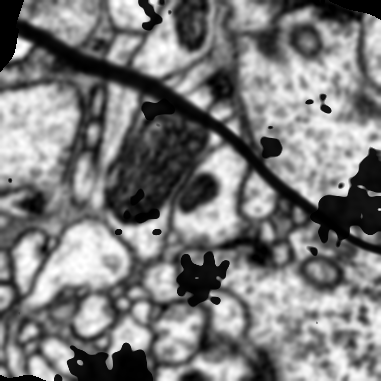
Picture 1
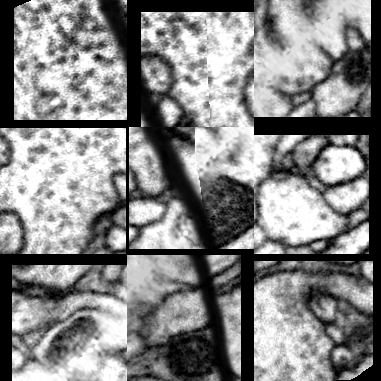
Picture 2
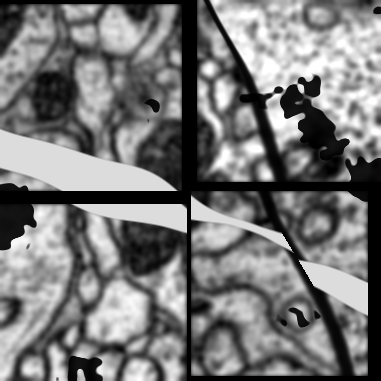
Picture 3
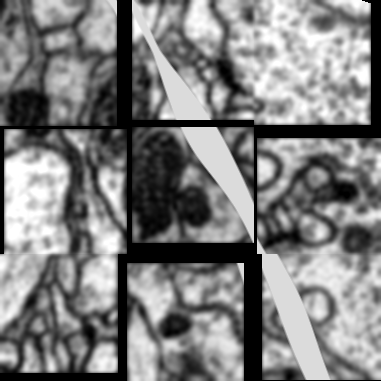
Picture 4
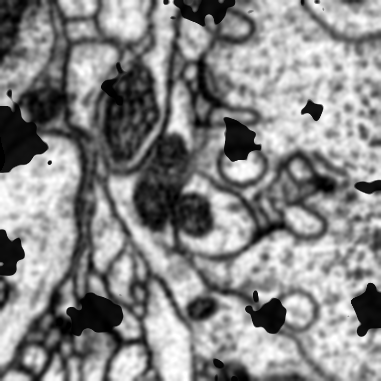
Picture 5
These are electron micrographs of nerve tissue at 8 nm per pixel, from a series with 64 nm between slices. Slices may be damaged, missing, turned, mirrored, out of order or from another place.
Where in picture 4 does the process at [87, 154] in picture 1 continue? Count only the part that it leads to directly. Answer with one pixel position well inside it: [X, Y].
[67, 268]

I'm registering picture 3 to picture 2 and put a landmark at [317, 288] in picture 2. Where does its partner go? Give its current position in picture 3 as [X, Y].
[35, 307]

